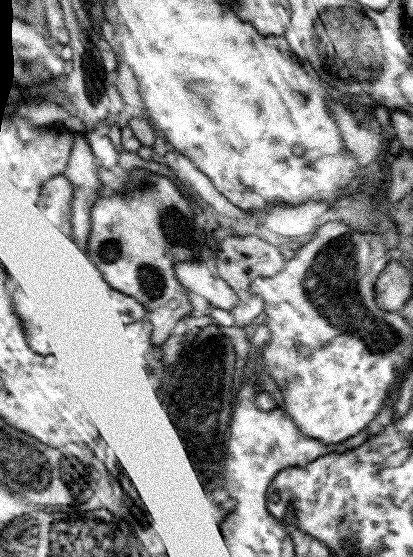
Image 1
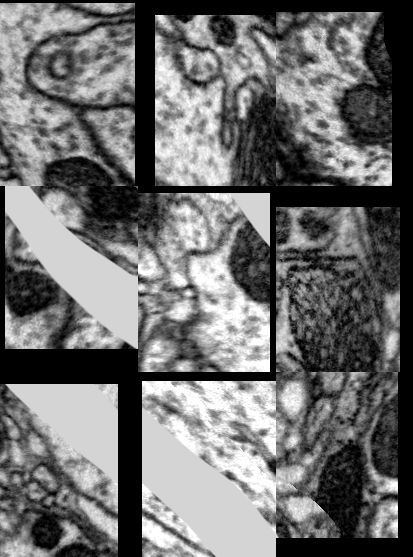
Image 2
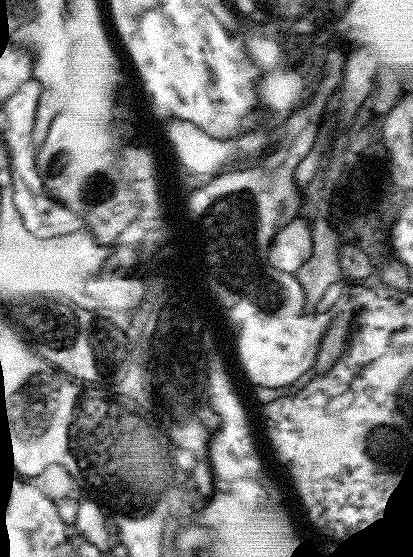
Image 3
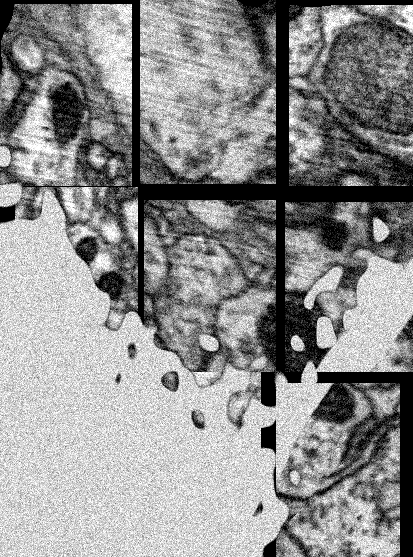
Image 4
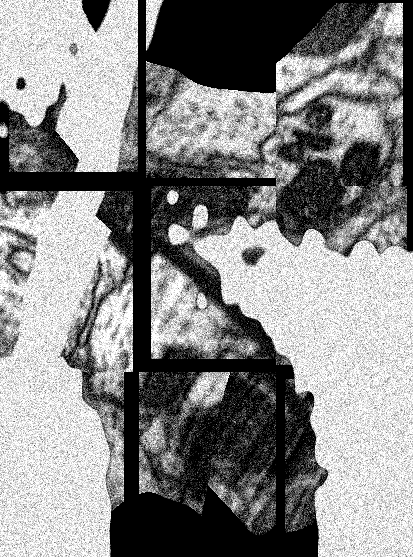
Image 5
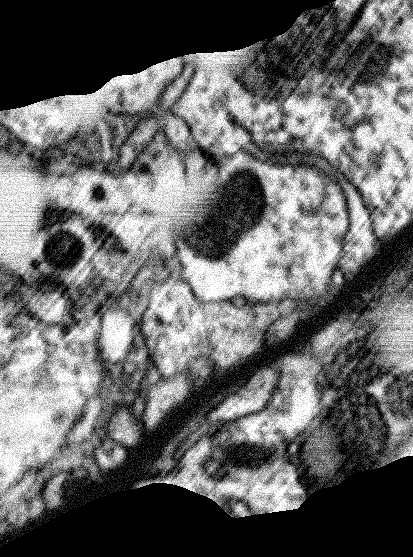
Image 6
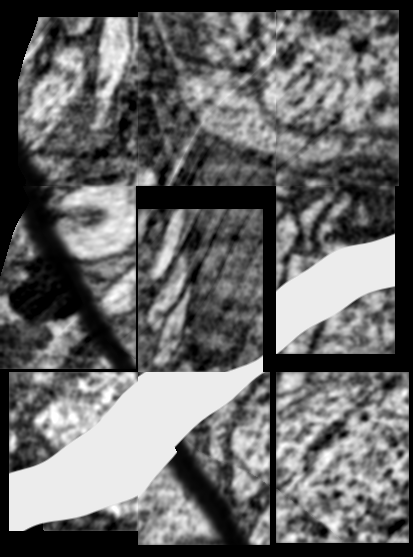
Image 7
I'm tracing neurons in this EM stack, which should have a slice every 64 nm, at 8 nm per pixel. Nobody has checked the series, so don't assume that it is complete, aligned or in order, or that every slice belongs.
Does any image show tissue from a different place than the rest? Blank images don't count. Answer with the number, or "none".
7

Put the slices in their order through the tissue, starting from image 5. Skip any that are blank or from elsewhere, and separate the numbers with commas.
5, 2, 1, 3, 4, 6

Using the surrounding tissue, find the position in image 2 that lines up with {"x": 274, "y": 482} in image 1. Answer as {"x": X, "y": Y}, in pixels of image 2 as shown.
{"x": 35, "y": 55}

